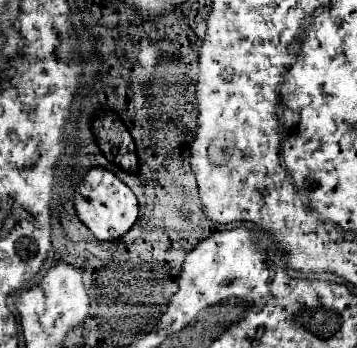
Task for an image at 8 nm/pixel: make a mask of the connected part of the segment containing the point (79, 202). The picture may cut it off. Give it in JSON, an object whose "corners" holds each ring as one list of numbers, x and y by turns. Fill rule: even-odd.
{"corners":[[92,168,76,188,76,212,78,218,92,230,98,240,118,240,122,238,138,218,138,200,134,192,118,180,112,172,104,168]]}

